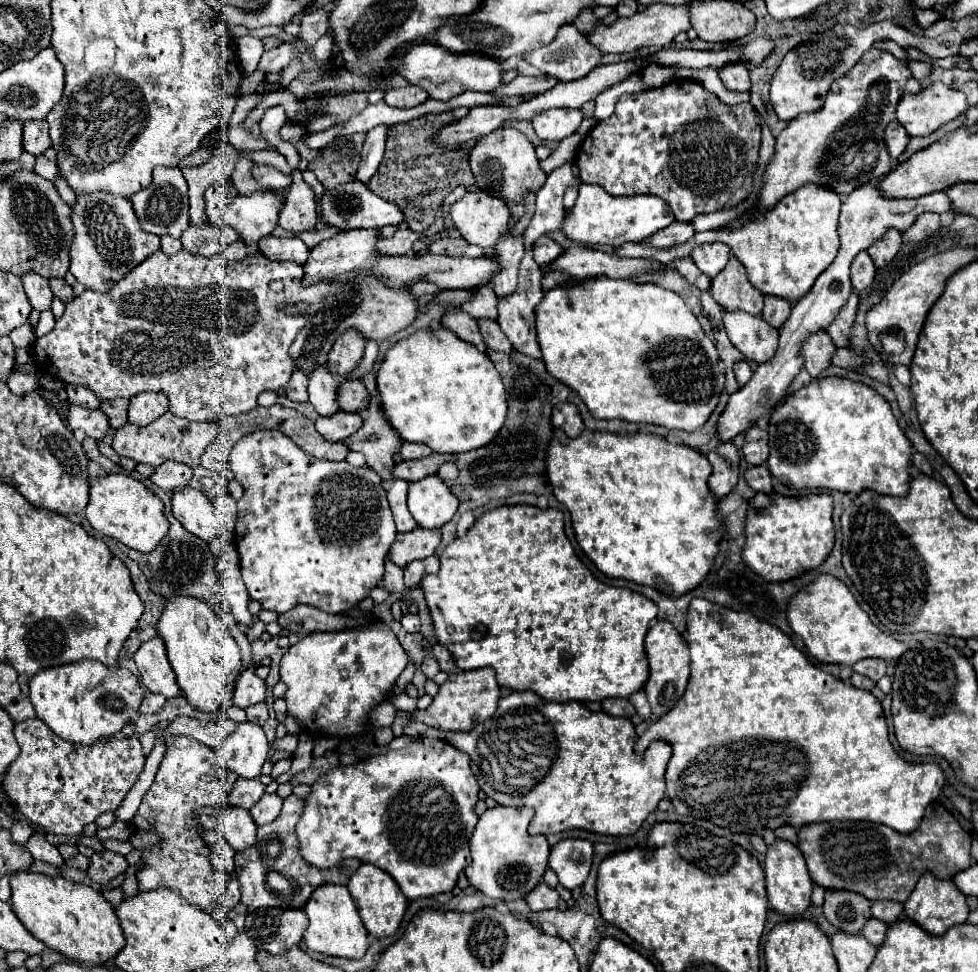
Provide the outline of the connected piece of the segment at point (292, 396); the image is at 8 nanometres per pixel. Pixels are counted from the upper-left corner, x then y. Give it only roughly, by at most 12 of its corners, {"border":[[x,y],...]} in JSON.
{"border":[[295,370],[285,394],[293,402],[307,402],[309,378]]}

